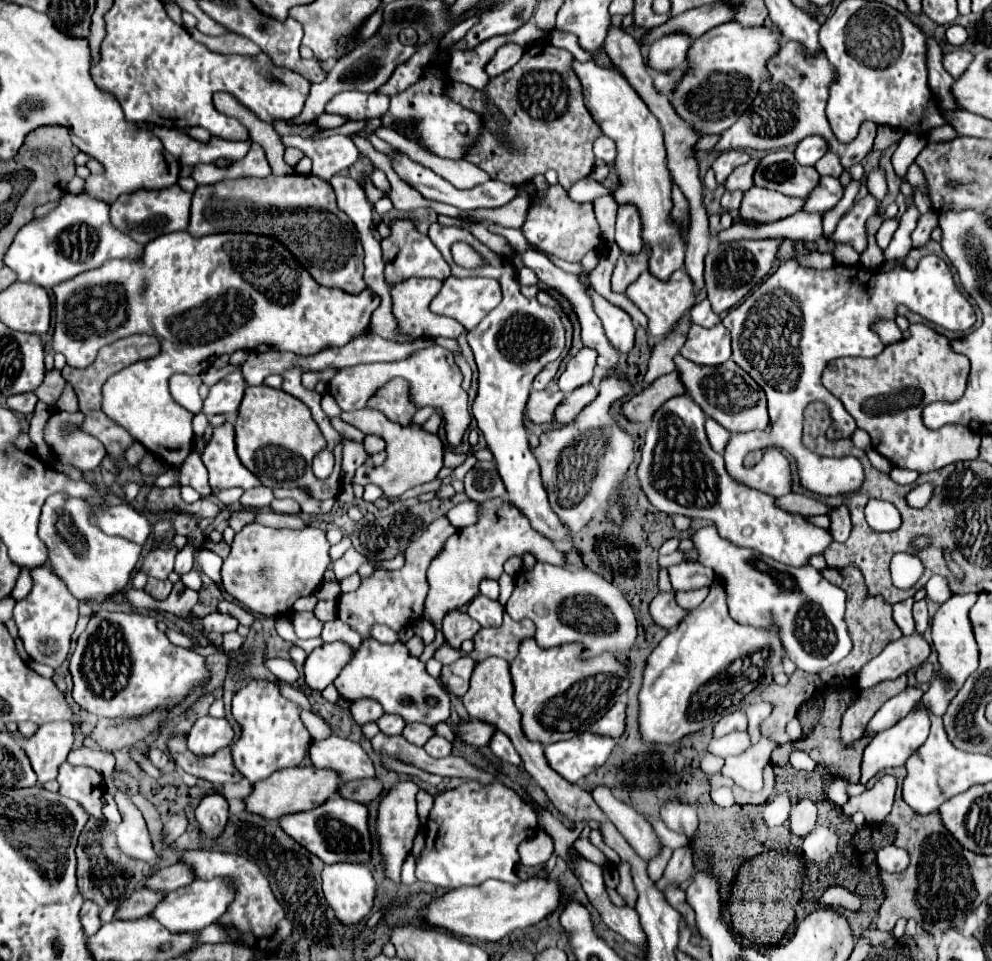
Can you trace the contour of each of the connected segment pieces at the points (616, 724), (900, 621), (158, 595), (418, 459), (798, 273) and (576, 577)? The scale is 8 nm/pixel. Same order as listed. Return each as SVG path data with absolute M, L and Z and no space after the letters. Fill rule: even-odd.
M618 701L596 725L592 725L590 731L608 735L608 737L620 737L626 729L626 701Z
M904 599L904 601L894 603L894 621L904 635L916 633L914 619L912 619L912 599Z
M150 577L148 583L146 583L146 587L144 587L144 591L146 591L148 595L152 595L154 599L162 601L162 599L166 599L166 597L170 595L172 583L170 583L170 581L156 581L156 579Z
M360 409L356 413L342 413L340 415L346 423L354 425L356 429L362 431L365 435L375 434L380 436L386 442L387 459L384 465L380 467L368 467L362 465L356 469L356 481L360 485L366 483L374 483L382 489L384 497L394 499L404 495L408 489L414 489L418 485L430 483L436 479L438 471L442 469L442 457L444 457L444 443L438 439L438 435L428 433L424 429L420 429L418 425L410 425L410 427L402 427L394 421L390 421L382 411L378 409Z
M916 205L908 207L906 213L900 217L900 227L896 229L890 245L882 253L884 255L884 259L882 259L884 265L888 261L894 261L894 267L888 269L888 271L870 269L870 267L864 267L864 265L850 265L850 267L832 265L830 269L810 269L810 267L800 265L798 259L790 257L790 259L782 261L778 265L776 273L770 275L758 289L754 289L736 309L728 311L728 315L724 317L722 323L732 335L732 359L736 361L736 365L740 365L764 389L764 393L768 397L768 413L770 413L770 427L766 431L744 433L742 435L744 443L738 443L738 435L730 437L730 441L726 445L726 451L724 451L724 461L726 461L728 473L732 473L732 477L736 477L738 481L744 481L748 485L750 483L750 473L742 465L744 457L752 449L778 447L778 449L784 449L786 453L790 453L792 457L796 457L798 469L804 473L804 475L800 475L800 481L806 489L810 489L814 493L820 493L820 495L838 495L838 493L846 495L846 493L852 493L852 491L860 489L860 483L862 483L864 475L838 475L838 463L836 461L828 461L826 457L820 457L818 453L812 453L802 443L804 409L812 401L824 403L830 411L830 417L832 417L834 425L830 425L830 429L826 431L828 437L852 437L852 433L856 431L854 417L850 417L850 413L846 413L840 399L830 395L828 389L822 385L824 367L830 361L838 359L838 357L876 357L876 355L880 355L884 345L882 345L878 333L872 327L876 325L876 321L896 319L896 307L898 305L906 305L908 309L920 313L930 323L936 323L936 325L946 327L950 331L966 331L976 321L976 313L974 313L972 303L956 289L952 271L940 257L928 255L928 257L920 259L916 271L908 271L904 267L902 259L906 259L908 251L912 249L910 233L914 231L918 217L920 217L920 213L918 213Z
M538 561L532 569L516 575L516 587L506 603L506 613L514 621L532 619L536 625L536 641L544 649L580 641L586 647L584 657L604 651L622 655L636 639L636 617L630 603L618 587L586 569L568 569Z

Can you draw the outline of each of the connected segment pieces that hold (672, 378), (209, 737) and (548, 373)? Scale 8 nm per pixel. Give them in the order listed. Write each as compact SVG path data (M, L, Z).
M672 371L660 379L656 379L652 385L646 385L646 389L640 395L634 395L628 403L624 403L622 411L630 421L650 423L652 415L670 399L686 395L686 387L680 381L680 371Z
M202 717L188 733L188 749L194 755L214 755L234 743L234 729L226 719Z
M558 361L556 363L548 363L538 375L536 375L536 381L534 381L534 385L532 385L532 389L536 389L536 391L542 391L542 389L546 389L546 385L554 379L554 375L556 375L556 371L558 371Z

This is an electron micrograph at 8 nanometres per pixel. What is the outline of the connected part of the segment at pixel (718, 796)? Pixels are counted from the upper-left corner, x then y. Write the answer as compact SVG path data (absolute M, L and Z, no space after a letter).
M720 787L720 789L712 791L710 795L712 795L712 801L714 801L716 805L720 805L720 807L732 807L732 805L736 803L730 787Z

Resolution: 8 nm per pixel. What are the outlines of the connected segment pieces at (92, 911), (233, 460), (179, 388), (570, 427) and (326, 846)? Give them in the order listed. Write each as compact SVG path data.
M84 901L82 911L80 911L80 921L86 931L86 935L92 935L100 929L100 907L94 901Z
M224 423L222 427L214 429L212 439L202 453L202 461L208 469L208 477L210 477L212 487L252 489L252 487L260 485L258 477L252 475L240 463L240 459L234 451L234 427L232 427L232 423Z
M174 375L170 379L170 393L172 397L186 407L192 413L202 411L202 399L198 395L198 387L202 385L200 377L190 377L190 375Z
M612 371L602 379L598 397L572 423L542 433L540 445L532 449L540 463L542 485L548 491L550 505L572 531L584 527L594 513L602 509L614 485L624 477L634 461L632 435L620 429L616 419L610 415L612 405L628 393L632 393L630 379L620 371Z
M336 795L334 799L326 801L324 805L292 813L280 819L280 827L302 847L310 853L320 857L324 863L370 863L372 853L372 839L368 831L368 807L356 801L346 801L344 797Z

